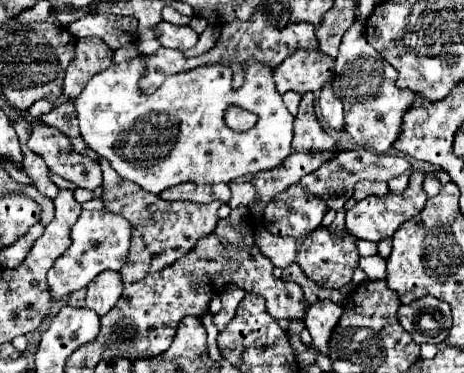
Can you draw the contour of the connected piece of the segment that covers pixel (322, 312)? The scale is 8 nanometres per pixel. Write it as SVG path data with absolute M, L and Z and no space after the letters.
M321 299L313 305L309 305L309 309L305 313L305 325L313 337L313 347L317 347L325 355L327 355L327 341L331 337L333 327L337 325L341 313L343 313L343 307L333 301L327 301L327 299Z

